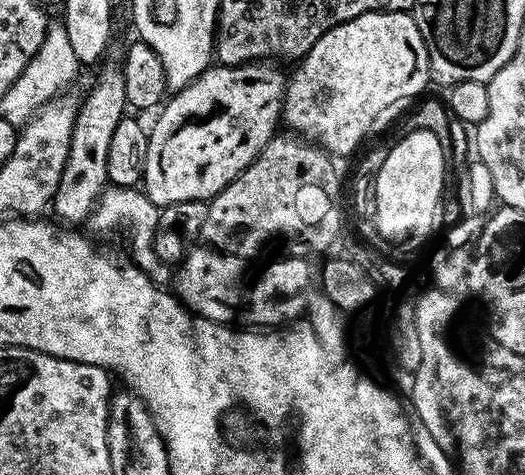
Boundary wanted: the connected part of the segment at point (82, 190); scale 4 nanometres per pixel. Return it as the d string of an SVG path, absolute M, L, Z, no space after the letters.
M116 62L114 64L109 63L98 73L97 80L93 83L93 88L85 95L85 100L80 100L79 103L71 135L71 145L67 153L67 165L63 169L63 177L59 181L57 196L55 196L51 204L52 214L57 214L58 217L56 216L56 218L62 224L81 225L77 223L83 222L92 211L94 214L101 194L105 192L105 188L109 183L109 178L107 177L107 152L109 146L111 146L111 137L115 134L115 125L119 125L119 121L126 118L126 115L127 104L125 102L125 90L123 89L123 73Z

